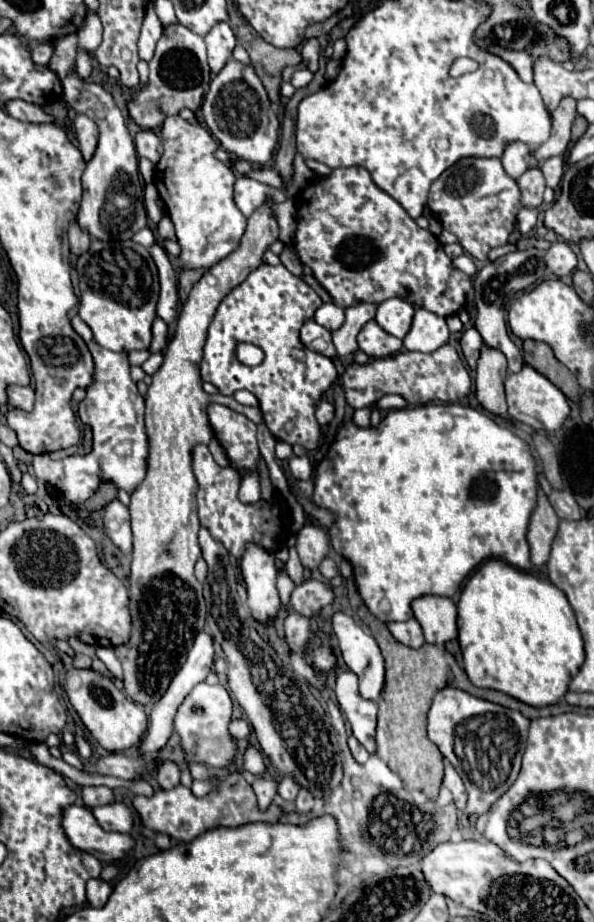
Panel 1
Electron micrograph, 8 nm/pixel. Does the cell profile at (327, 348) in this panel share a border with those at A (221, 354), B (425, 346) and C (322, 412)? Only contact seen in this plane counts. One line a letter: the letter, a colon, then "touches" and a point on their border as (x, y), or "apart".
A: touches (310, 348)
B: apart
C: apart

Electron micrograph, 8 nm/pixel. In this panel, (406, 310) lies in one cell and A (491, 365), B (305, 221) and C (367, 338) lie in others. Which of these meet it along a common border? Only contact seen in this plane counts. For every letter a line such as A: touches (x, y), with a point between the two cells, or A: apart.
A: apart
B: touches (400, 298)
C: touches (386, 331)

